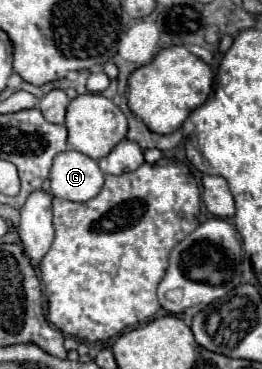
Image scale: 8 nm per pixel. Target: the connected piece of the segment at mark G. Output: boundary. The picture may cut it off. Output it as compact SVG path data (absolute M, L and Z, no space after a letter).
M66 150L54 158L50 182L50 192L56 198L86 202L100 192L104 184L104 174L94 158L76 150Z

